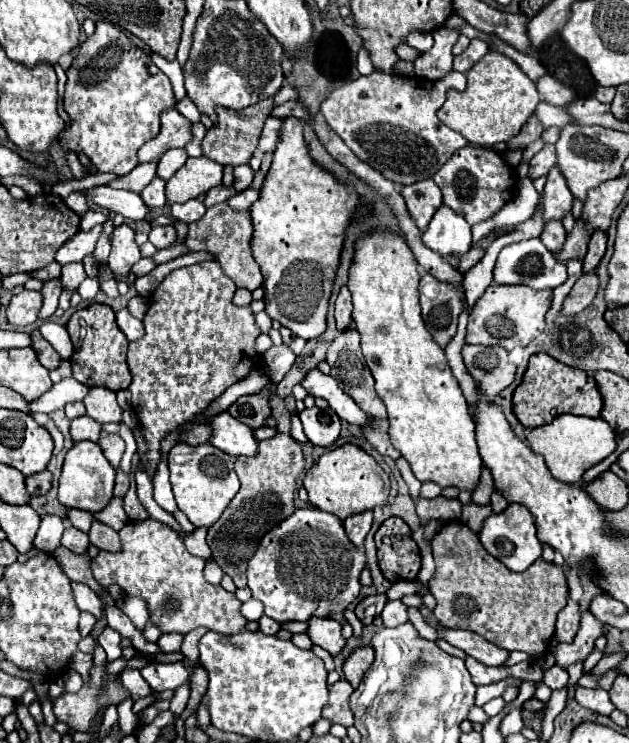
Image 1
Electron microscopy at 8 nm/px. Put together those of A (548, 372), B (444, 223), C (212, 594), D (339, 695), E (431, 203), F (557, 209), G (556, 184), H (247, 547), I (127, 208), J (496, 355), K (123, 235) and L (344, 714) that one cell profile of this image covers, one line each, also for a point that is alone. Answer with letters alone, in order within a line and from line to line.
A
B
C
D L
E
F G
H
I
J
K

